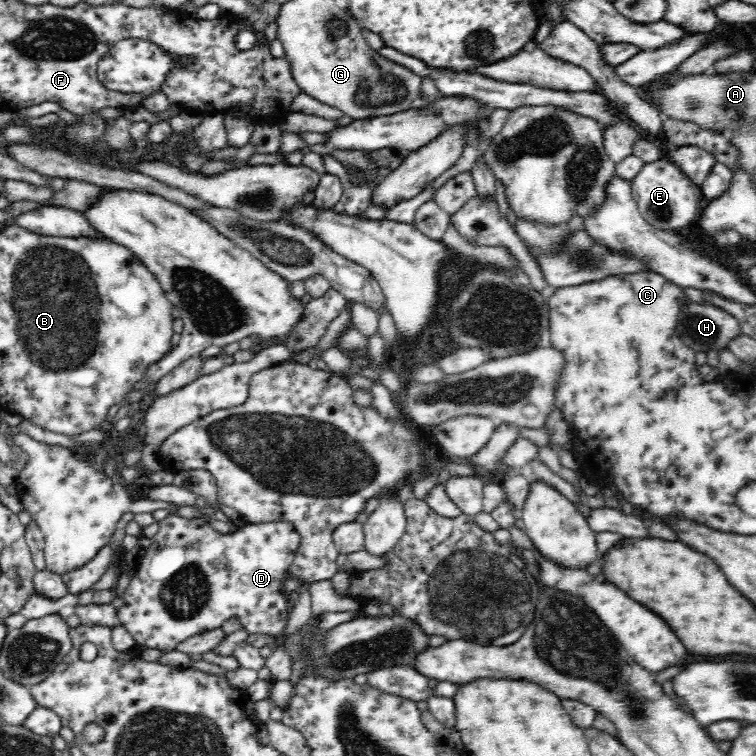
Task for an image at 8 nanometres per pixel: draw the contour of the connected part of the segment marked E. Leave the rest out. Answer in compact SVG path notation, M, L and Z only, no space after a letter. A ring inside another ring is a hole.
M662 156L655 162L646 163L630 184L632 196L638 204L638 212L654 228L678 232L684 226L693 226L697 223L703 207L702 192L676 164L667 158Z

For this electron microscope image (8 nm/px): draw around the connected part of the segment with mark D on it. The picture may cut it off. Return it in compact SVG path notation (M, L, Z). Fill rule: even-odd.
M169 514L159 522L159 530L151 540L152 544L150 544L150 547L144 552L134 573L134 578L131 579L130 585L123 594L124 604L122 604L118 611L121 626L126 628L126 631L132 635L132 639L136 641L138 646L141 645L145 646L146 649L158 649L162 651L162 653L169 653L174 651L178 644L181 644L184 640L188 640L191 636L197 635L198 633L215 630L230 618L237 618L241 621L242 628L248 631L249 634L269 634L270 636L279 638L285 632L289 620L289 596L283 588L283 582L290 577L288 568L294 560L301 541L298 531L291 522L278 520L264 523L244 523L242 526L239 525L235 527L232 532L223 534L212 529L209 521L200 517L188 519L186 517Z

